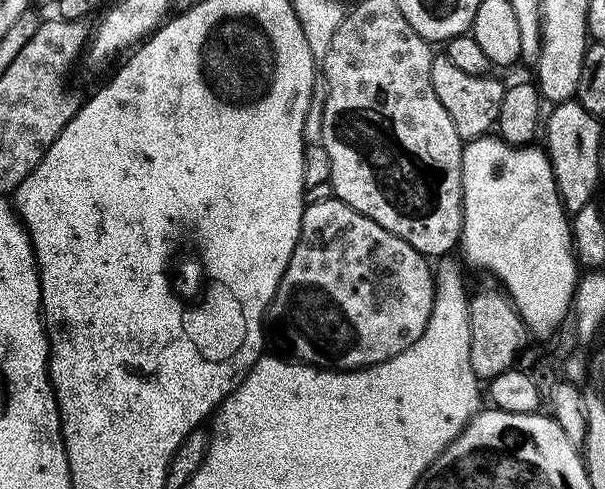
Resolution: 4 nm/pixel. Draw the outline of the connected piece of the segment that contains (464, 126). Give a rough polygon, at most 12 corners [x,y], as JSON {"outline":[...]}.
{"outline":[[430,62],[432,90],[464,142],[497,125],[507,90],[494,74]]}

